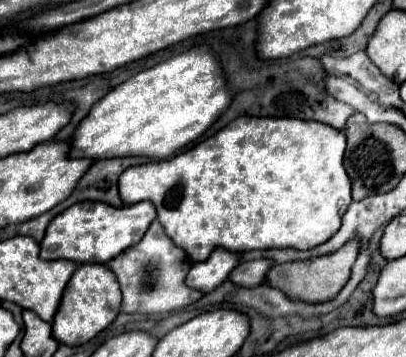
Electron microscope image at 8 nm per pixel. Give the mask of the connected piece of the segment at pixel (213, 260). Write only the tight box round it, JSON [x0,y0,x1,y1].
[187,248,241,292]

